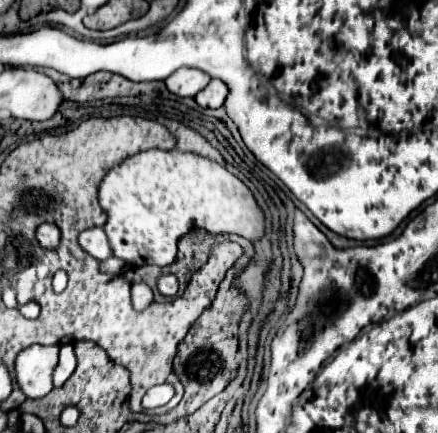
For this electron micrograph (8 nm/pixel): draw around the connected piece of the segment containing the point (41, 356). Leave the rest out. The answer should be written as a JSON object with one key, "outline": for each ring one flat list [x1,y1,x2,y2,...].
{"outline":[[32,345,21,351,16,360,16,382,31,399,41,399,53,389,51,373,59,359,60,345]]}

